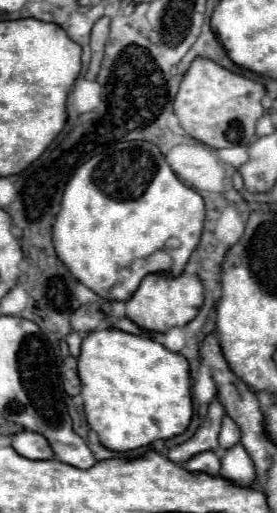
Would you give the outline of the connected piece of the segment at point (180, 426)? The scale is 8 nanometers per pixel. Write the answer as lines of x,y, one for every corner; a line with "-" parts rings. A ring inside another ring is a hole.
116,328
88,332
82,340
78,356
78,374
82,380
82,398
87,423
98,434
100,442
110,450
128,452
140,446
148,446
154,440
168,440
176,434
182,434
190,424
192,394
188,360
182,354
170,352
160,342
148,336
136,336

